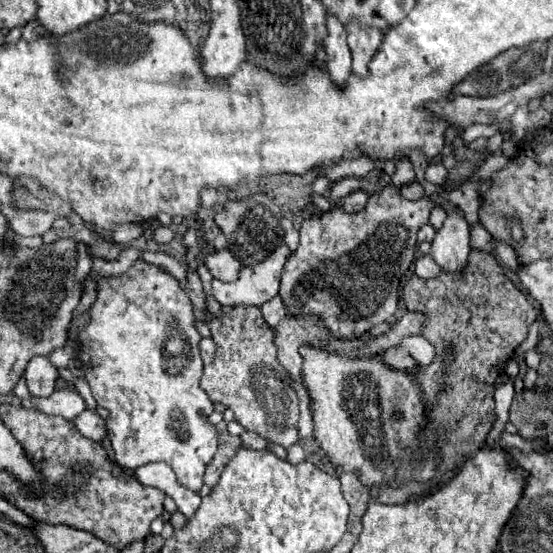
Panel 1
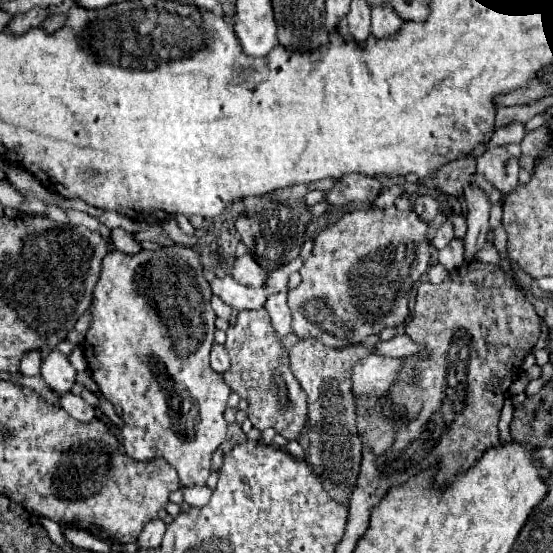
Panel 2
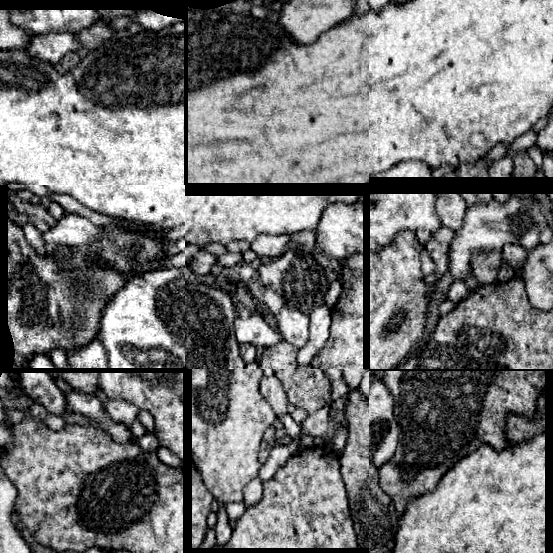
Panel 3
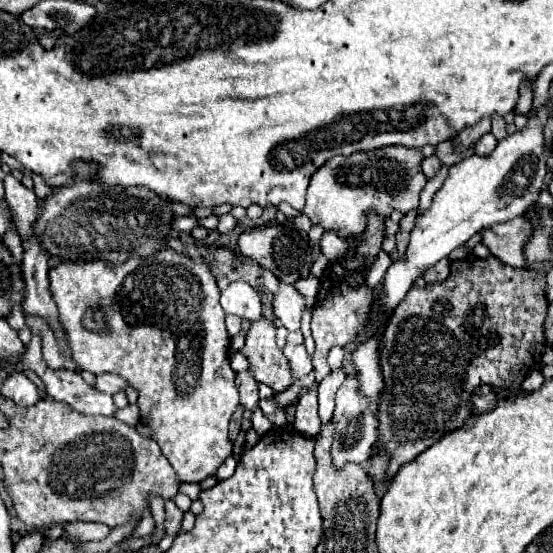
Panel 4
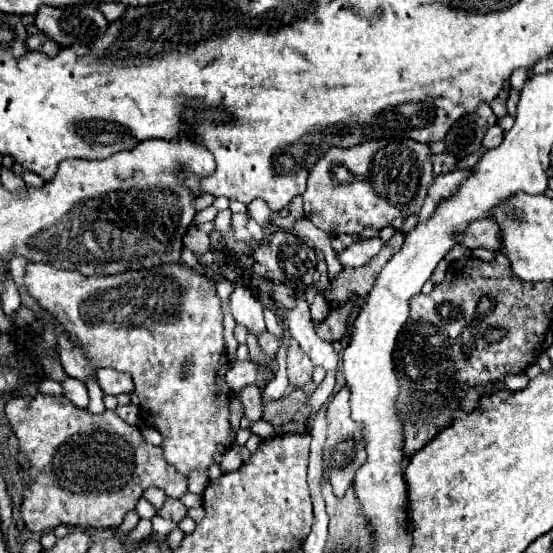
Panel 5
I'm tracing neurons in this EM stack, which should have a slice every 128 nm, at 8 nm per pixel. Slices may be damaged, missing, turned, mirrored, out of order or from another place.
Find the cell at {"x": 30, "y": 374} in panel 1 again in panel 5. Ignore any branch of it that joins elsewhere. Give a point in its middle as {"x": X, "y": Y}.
{"x": 113, "y": 384}

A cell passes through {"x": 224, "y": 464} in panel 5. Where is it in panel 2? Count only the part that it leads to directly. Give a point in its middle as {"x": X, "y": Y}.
{"x": 196, "y": 496}

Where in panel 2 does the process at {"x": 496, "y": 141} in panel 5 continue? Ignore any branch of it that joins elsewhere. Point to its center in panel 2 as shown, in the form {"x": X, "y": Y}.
{"x": 478, "y": 203}

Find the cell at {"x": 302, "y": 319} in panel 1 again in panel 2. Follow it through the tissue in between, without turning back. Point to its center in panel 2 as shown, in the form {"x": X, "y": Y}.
{"x": 325, "y": 375}

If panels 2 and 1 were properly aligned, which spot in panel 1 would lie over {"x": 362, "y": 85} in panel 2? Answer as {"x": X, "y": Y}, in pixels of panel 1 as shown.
{"x": 341, "y": 80}

